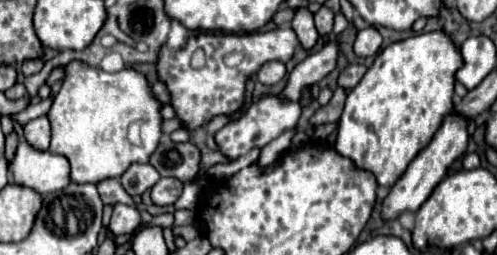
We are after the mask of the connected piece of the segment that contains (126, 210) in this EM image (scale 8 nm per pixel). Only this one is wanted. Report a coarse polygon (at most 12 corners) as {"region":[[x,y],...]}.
{"region":[[116,203],[110,231],[128,235],[140,225],[136,205]]}

